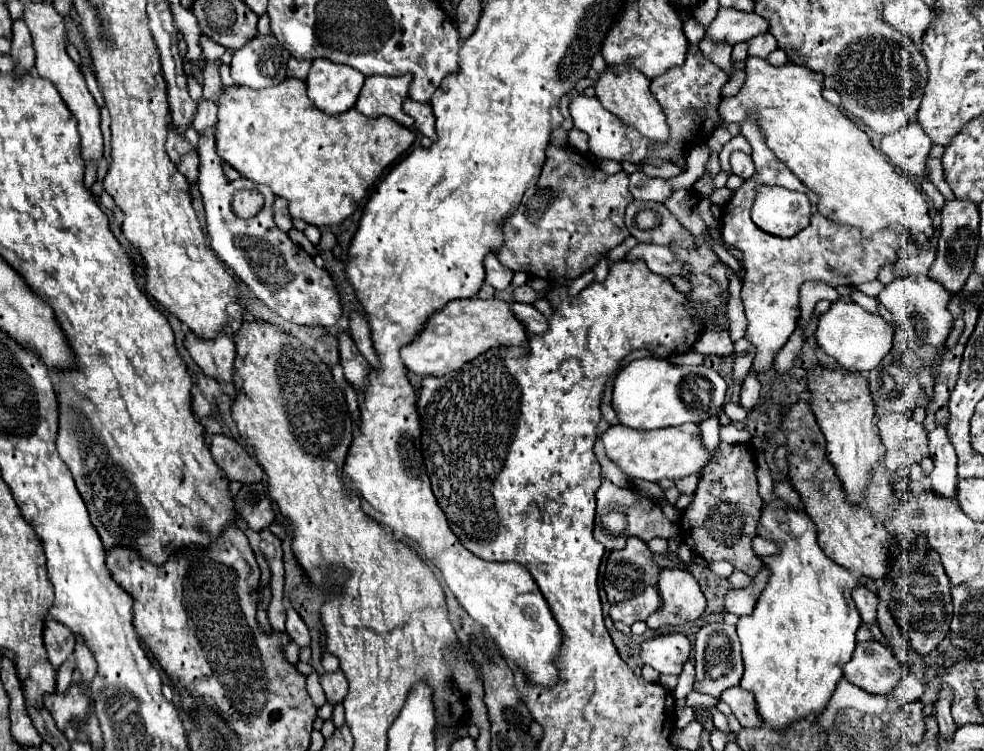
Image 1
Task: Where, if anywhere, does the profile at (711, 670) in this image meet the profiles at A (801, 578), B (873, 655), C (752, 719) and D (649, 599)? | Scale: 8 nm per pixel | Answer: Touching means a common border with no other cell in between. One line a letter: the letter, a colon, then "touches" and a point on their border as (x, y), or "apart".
A: touches (740, 654)
B: apart
C: touches (727, 688)
D: apart

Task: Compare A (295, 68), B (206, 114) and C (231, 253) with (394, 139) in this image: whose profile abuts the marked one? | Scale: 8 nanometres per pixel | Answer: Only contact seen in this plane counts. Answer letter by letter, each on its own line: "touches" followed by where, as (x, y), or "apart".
A: touches (296, 78)
B: touches (216, 114)
C: touches (259, 183)

